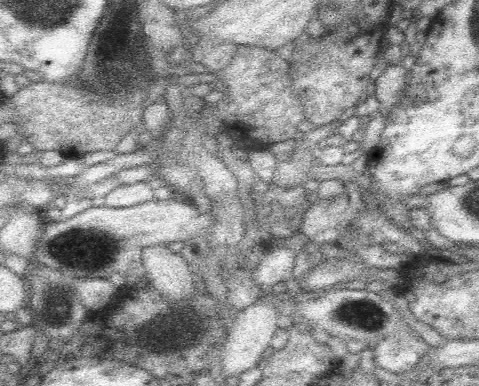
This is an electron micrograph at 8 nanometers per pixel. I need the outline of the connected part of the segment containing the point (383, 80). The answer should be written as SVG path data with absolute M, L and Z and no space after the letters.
M401 63L389 64L375 80L375 95L380 101L380 109L392 110L394 104L400 102L404 94L404 85L408 72Z

